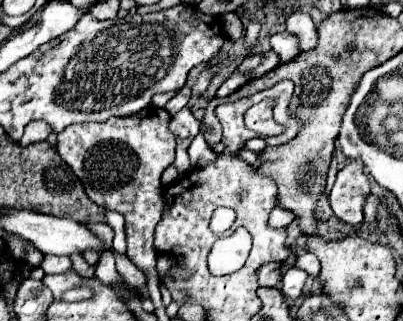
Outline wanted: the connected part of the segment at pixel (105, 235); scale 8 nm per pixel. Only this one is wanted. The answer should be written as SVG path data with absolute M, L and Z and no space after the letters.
M87 223L84 224L94 235L100 238L104 244L108 244L108 249L112 248L114 231L106 223Z

